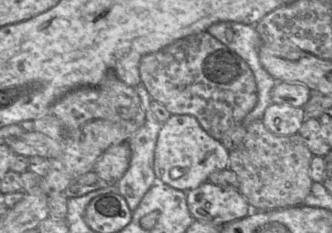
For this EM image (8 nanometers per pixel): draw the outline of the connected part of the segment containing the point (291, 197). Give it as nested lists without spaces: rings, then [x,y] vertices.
[[[262,120],[251,122],[246,127],[242,143],[229,152],[228,165],[228,169],[237,175],[238,190],[249,204],[248,215],[255,214],[259,210],[303,205],[313,183],[310,178],[312,157],[313,154],[298,133],[275,135],[267,130]]]

